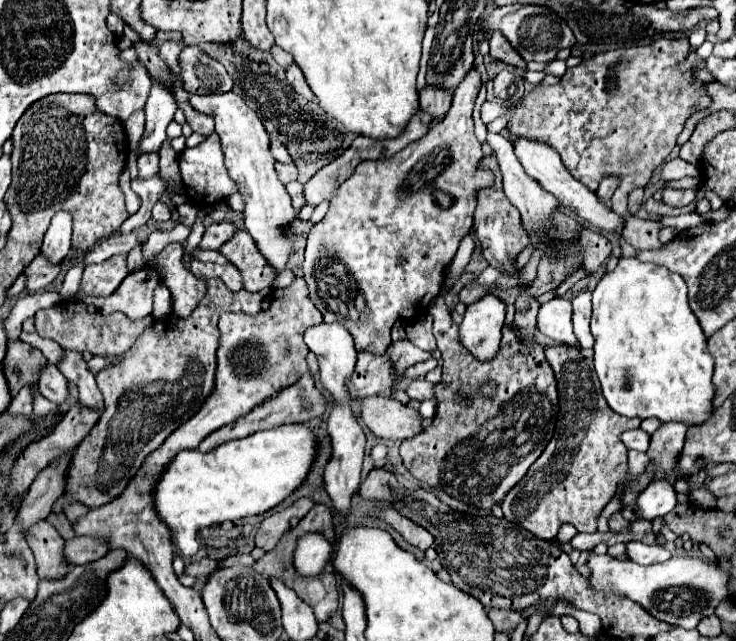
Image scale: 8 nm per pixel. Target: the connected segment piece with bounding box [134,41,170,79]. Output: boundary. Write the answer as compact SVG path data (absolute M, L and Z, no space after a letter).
M142 41L134 43L134 47L136 47L136 53L138 53L138 61L144 63L144 67L150 75L154 75L154 77L160 75L162 79L170 77L168 69L164 67L164 63L158 57L158 47L150 47L148 43L142 43Z

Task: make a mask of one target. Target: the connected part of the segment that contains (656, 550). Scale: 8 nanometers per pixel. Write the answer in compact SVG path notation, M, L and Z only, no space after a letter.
M630 541L626 543L626 555L630 561L638 565L652 565L652 563L662 563L672 557L672 553L666 547L660 545L646 545L640 541Z

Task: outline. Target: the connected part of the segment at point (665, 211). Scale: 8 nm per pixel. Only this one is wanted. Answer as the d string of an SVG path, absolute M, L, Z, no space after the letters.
M648 199L646 201L646 209L654 217L662 217L662 215L682 215L682 213L692 213L696 209L696 203L690 203L688 207L670 207L670 205L658 203L654 199Z

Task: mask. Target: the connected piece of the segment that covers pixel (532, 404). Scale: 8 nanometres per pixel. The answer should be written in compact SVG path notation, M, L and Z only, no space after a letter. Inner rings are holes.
M436 297L430 313L434 317L434 337L438 343L438 349L442 351L442 379L434 385L434 395L438 401L438 411L434 415L434 421L430 427L424 429L422 435L414 439L406 439L400 445L400 457L406 465L406 469L424 485L442 489L448 495L452 495L458 501L470 503L480 509L490 509L494 503L500 503L504 495L524 477L528 467L540 457L544 447L548 445L548 439L554 435L556 415L560 411L558 405L558 387L556 377L550 367L550 363L544 359L544 347L532 345L524 353L524 345L520 343L520 337L516 331L506 325L504 337L500 343L500 353L494 361L478 363L460 343L458 339L458 325L452 321L450 311L444 303L444 297ZM484 381L494 381L498 385L498 393L490 399L480 395L480 387ZM464 391L470 395L472 405L462 407L454 401L454 393Z

